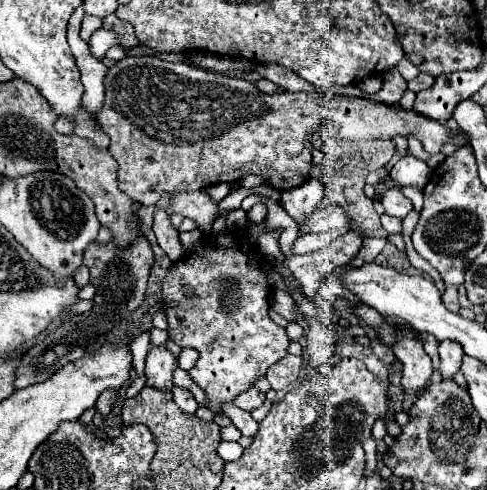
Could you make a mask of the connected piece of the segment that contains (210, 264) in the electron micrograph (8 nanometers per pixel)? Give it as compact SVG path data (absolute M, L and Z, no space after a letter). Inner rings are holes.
M252 238L236 240L232 248L216 246L210 242L208 246L204 246L204 250L200 250L200 254L188 254L180 258L162 280L162 298L168 306L166 310L168 338L182 348L189 347L198 350L200 358L190 370L190 376L206 392L208 402L210 402L208 408L212 412L220 412L222 402L232 402L236 394L252 388L256 378L266 374L266 368L270 368L274 362L278 362L280 358L288 354L286 348L290 340L286 336L286 330L274 324L274 320L268 316L272 286L262 266L250 266L250 258L260 258ZM184 284L192 286L198 298L194 300L186 298L182 294Z

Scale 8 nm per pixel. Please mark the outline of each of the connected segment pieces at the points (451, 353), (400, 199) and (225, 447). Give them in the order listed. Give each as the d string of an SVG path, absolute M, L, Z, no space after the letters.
M450 340L440 342L440 368L438 368L438 372L440 372L442 380L452 380L452 376L460 370L462 356L464 356L464 352L460 350L458 342L450 342Z
M392 188L382 196L382 206L388 216L396 218L406 218L406 214L412 210L412 202L400 192L400 188Z
M220 442L220 446L218 446L218 454L226 460L226 462L230 462L230 460L238 460L240 456L242 456L242 446L238 444L238 442Z

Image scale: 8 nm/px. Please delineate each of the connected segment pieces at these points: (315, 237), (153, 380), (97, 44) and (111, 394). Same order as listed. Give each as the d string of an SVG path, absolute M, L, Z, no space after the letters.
M328 230L328 232L320 232L320 234L306 234L306 236L298 236L298 240L294 242L294 254L306 254L306 252L314 252L320 248L326 248L334 238L336 238L336 230Z
M166 344L162 346L150 346L148 348L148 358L146 358L146 378L148 378L148 386L152 388L172 388L172 374L178 366L176 356L166 348Z
M96 30L90 38L90 52L94 58L104 58L104 54L112 48L112 46L118 46L120 44L120 38L116 32L110 32L110 30Z
M108 390L108 394L100 394L100 402L96 402L96 410L106 418L116 400L118 400L118 392L116 390Z

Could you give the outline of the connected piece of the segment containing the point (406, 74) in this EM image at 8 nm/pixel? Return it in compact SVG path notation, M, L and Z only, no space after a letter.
M402 58L402 60L396 64L396 68L398 68L398 72L402 74L404 80L412 80L412 78L416 78L416 76L420 74L420 70L418 70L408 58Z

